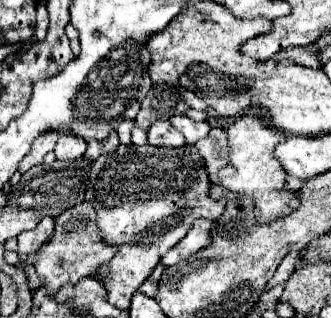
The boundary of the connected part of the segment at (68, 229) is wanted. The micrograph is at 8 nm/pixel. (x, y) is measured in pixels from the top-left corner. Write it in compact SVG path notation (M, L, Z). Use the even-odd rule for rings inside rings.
M81 202L73 208L69 208L67 212L63 212L57 220L55 220L55 234L53 240L43 244L41 250L37 254L29 256L29 262L35 264L35 270L39 274L39 278L43 280L43 288L47 288L47 292L53 296L63 284L77 284L81 278L91 276L93 270L103 264L109 262L115 254L117 248L109 246L105 240L99 240L97 232L97 216L95 216L95 208L89 202Z

